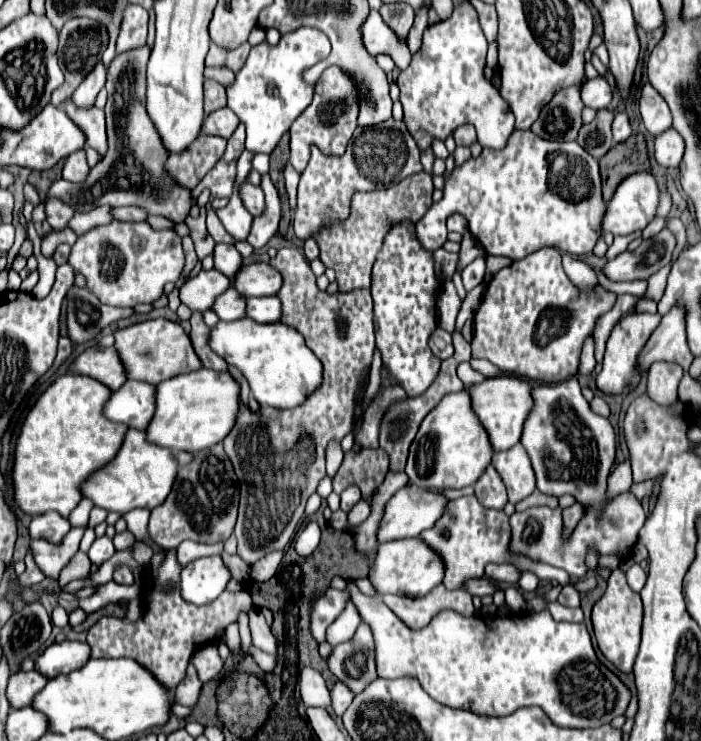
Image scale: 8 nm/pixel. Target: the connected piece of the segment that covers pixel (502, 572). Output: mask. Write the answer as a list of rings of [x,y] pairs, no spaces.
[[[512,562],[506,564],[488,564],[486,566],[486,576],[496,580],[496,582],[506,582],[506,584],[516,584],[520,578],[520,570],[512,566]]]

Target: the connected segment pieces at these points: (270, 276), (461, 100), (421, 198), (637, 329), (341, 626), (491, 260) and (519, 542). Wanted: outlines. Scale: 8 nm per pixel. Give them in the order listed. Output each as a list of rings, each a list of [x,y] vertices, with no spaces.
[[[256,262],[256,264],[244,266],[238,272],[234,286],[246,298],[250,298],[250,296],[276,296],[282,288],[282,278],[280,278],[278,270],[274,270],[270,264]]]
[[[470,2],[458,4],[448,20],[424,30],[420,50],[412,56],[406,72],[402,70],[396,80],[406,128],[410,128],[420,152],[432,148],[434,140],[444,142],[462,124],[472,124],[476,128],[480,146],[496,150],[506,146],[514,132],[514,116],[506,100],[484,76],[486,50],[488,40]]]
[[[418,172],[410,178],[404,178],[396,186],[388,186],[386,190],[356,192],[350,202],[350,214],[344,220],[326,218],[320,230],[312,236],[320,248],[320,260],[326,268],[336,270],[338,290],[354,290],[354,288],[370,288],[370,270],[376,260],[376,254],[382,246],[384,234],[400,220],[418,222],[426,210],[432,206],[432,176],[426,172]]]
[[[630,312],[624,318],[620,318],[616,322],[616,326],[610,332],[610,338],[606,342],[606,354],[604,354],[604,364],[602,364],[602,372],[596,376],[596,386],[606,392],[606,394],[628,394],[628,384],[636,382],[638,384],[638,374],[636,372],[636,356],[638,352],[644,348],[648,336],[652,334],[654,328],[658,328],[660,316],[658,314],[638,314],[638,312]]]
[[[352,602],[346,604],[346,608],[342,610],[342,614],[338,616],[338,620],[328,628],[328,634],[326,634],[326,640],[330,646],[336,646],[340,642],[346,642],[354,636],[358,624],[362,622],[356,606]]]
[[[488,255],[486,258],[486,272],[484,281],[490,282],[494,275],[502,268],[510,266],[512,260],[504,256]]]
[[[568,378],[558,386],[534,388],[534,410],[526,420],[520,442],[532,460],[538,490],[548,496],[570,494],[585,507],[586,512],[572,536],[566,540],[562,538],[560,510],[528,508],[524,512],[514,512],[510,518],[510,554],[564,568],[572,578],[584,578],[588,574],[588,550],[596,550],[598,556],[616,554],[620,562],[632,556],[632,548],[638,542],[638,532],[644,526],[646,512],[632,492],[606,498],[607,479],[616,456],[616,436],[612,424],[608,422],[608,414],[608,404],[600,396],[596,396],[590,404],[586,402],[576,378]]]

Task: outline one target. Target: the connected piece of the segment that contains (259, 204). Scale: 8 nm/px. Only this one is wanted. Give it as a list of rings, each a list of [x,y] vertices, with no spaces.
[[[246,184],[246,208],[250,210],[252,216],[258,216],[264,210],[264,194],[260,186]]]

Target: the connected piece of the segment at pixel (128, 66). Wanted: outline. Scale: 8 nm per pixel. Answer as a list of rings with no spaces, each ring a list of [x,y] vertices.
[[[150,46],[128,50],[118,54],[108,66],[108,102],[106,102],[106,128],[108,128],[108,152],[104,160],[92,168],[84,184],[76,186],[66,180],[58,180],[50,186],[48,198],[56,196],[78,212],[90,212],[96,206],[138,206],[148,214],[164,216],[172,222],[184,222],[192,208],[192,192],[178,186],[170,174],[166,174],[164,162],[170,152],[162,146],[160,134],[146,112],[146,64]]]

